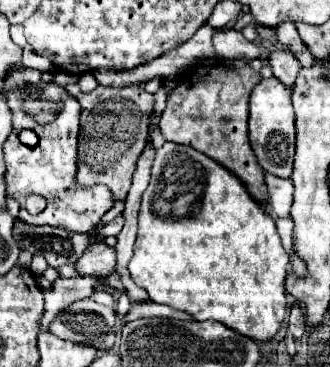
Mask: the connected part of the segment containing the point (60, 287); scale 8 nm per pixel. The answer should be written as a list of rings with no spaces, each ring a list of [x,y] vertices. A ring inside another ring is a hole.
[[[58,278],[50,292],[44,292],[46,310],[40,318],[40,328],[48,330],[48,324],[68,306],[92,294],[96,278]]]

